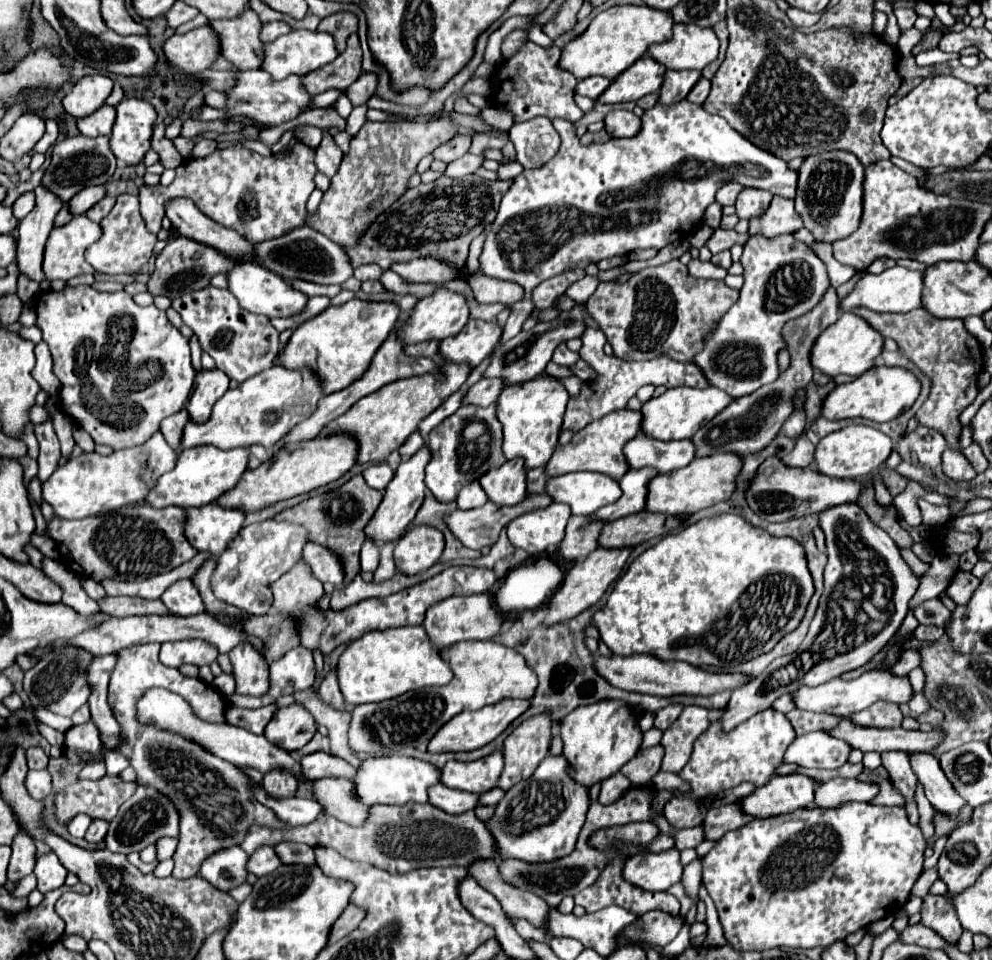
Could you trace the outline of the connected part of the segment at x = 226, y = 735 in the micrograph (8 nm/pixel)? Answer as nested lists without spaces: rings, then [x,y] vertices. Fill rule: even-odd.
[[[150,687],[150,691],[144,691],[144,695],[136,703],[136,715],[138,715],[140,723],[154,725],[162,731],[178,733],[184,739],[190,737],[200,747],[206,747],[212,755],[218,755],[220,759],[226,759],[234,765],[254,767],[262,773],[268,773],[272,769],[288,769],[296,777],[300,775],[300,763],[294,761],[288,755],[288,751],[282,751],[280,747],[274,747],[274,743],[270,743],[264,735],[254,735],[254,733],[250,733],[242,727],[234,727],[234,725],[228,725],[228,723],[206,723],[204,719],[198,719],[198,715],[194,715],[192,707],[180,695],[176,695],[172,691],[166,691],[162,687]]]

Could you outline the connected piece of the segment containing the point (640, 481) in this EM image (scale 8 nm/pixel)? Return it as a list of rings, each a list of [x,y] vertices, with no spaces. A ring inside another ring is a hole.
[[[642,467],[638,471],[628,471],[622,481],[620,481],[620,489],[622,489],[622,497],[616,503],[610,503],[606,507],[602,507],[600,511],[596,511],[592,515],[592,519],[604,519],[604,521],[614,521],[620,519],[624,515],[630,513],[638,513],[644,509],[646,505],[646,495],[648,495],[648,483],[650,479],[654,479],[658,475],[658,471],[650,469],[650,467]]]

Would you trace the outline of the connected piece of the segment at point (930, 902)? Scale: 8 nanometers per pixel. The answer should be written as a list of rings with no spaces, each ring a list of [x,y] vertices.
[[[926,895],[922,899],[920,915],[922,915],[920,921],[926,927],[930,927],[932,931],[938,931],[938,935],[942,935],[944,941],[958,943],[958,939],[962,935],[962,925],[958,923],[956,911],[954,911],[952,903],[946,897]]]

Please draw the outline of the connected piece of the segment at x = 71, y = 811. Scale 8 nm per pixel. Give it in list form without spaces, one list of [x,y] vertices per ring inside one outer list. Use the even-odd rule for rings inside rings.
[[[106,775],[98,781],[78,781],[78,783],[68,785],[56,793],[56,799],[54,799],[56,821],[62,825],[68,825],[76,815],[84,813],[90,819],[104,819],[110,823],[110,819],[114,819],[114,815],[118,813],[120,805],[126,799],[130,799],[134,795],[134,791],[136,791],[136,783],[122,781],[118,775],[114,775],[114,777]]]

